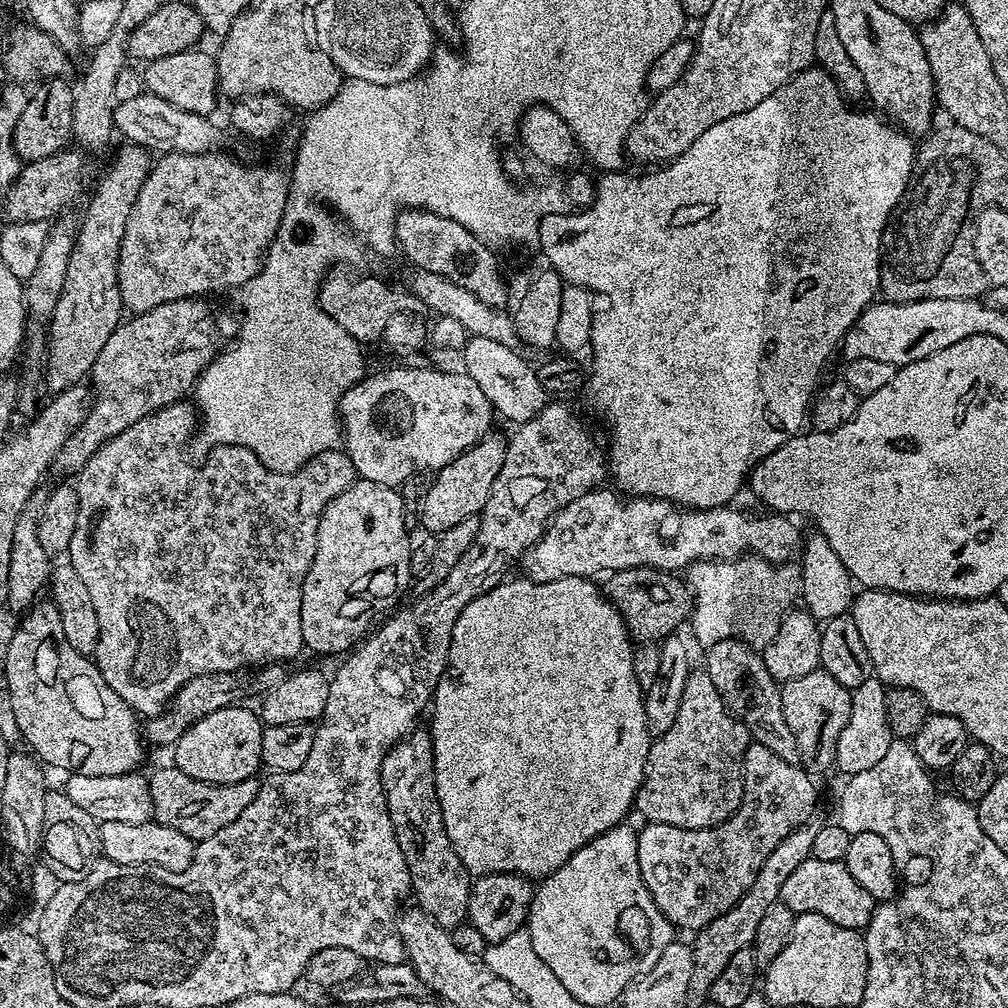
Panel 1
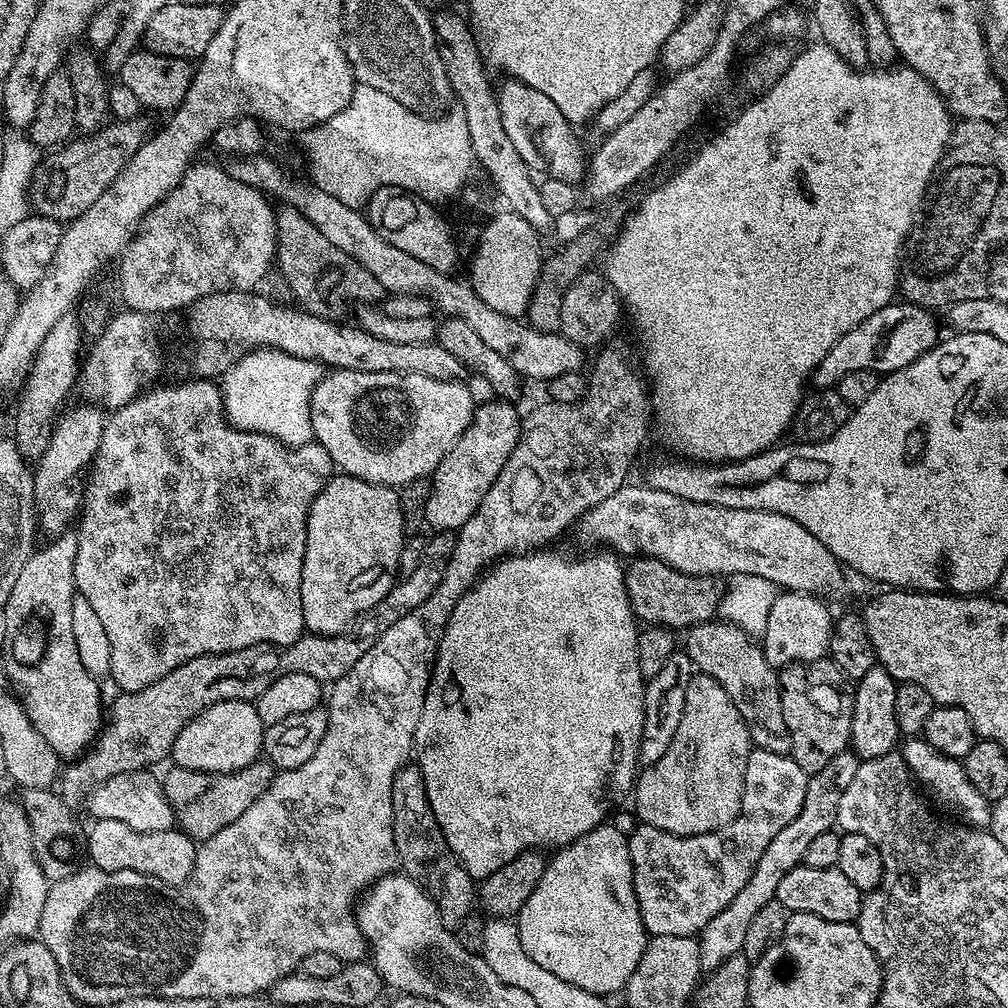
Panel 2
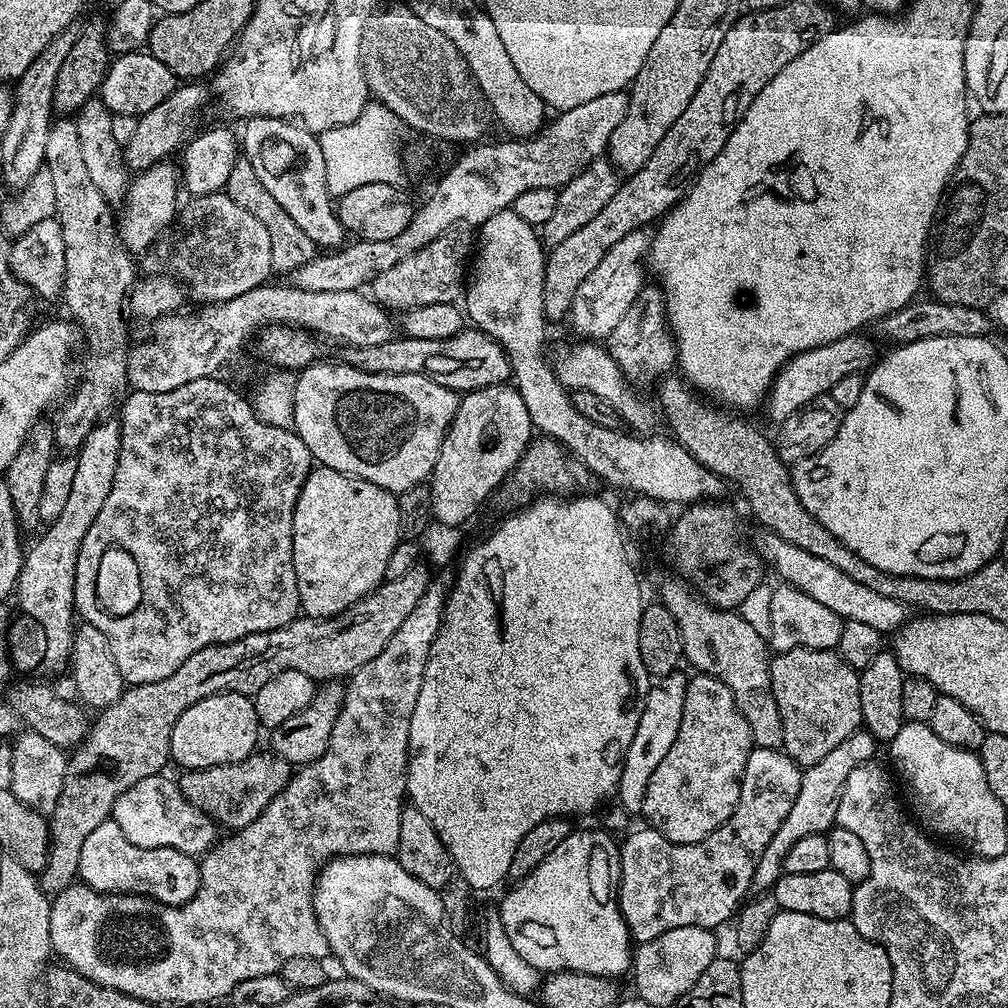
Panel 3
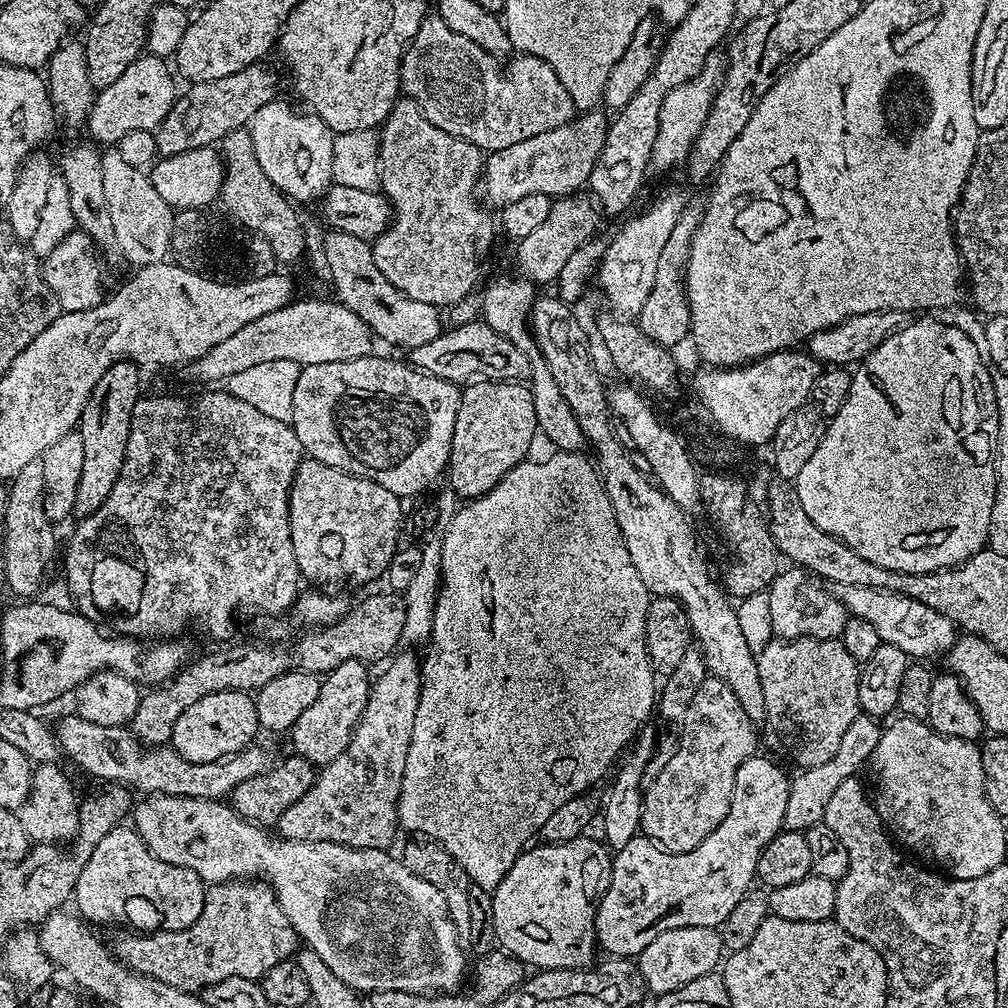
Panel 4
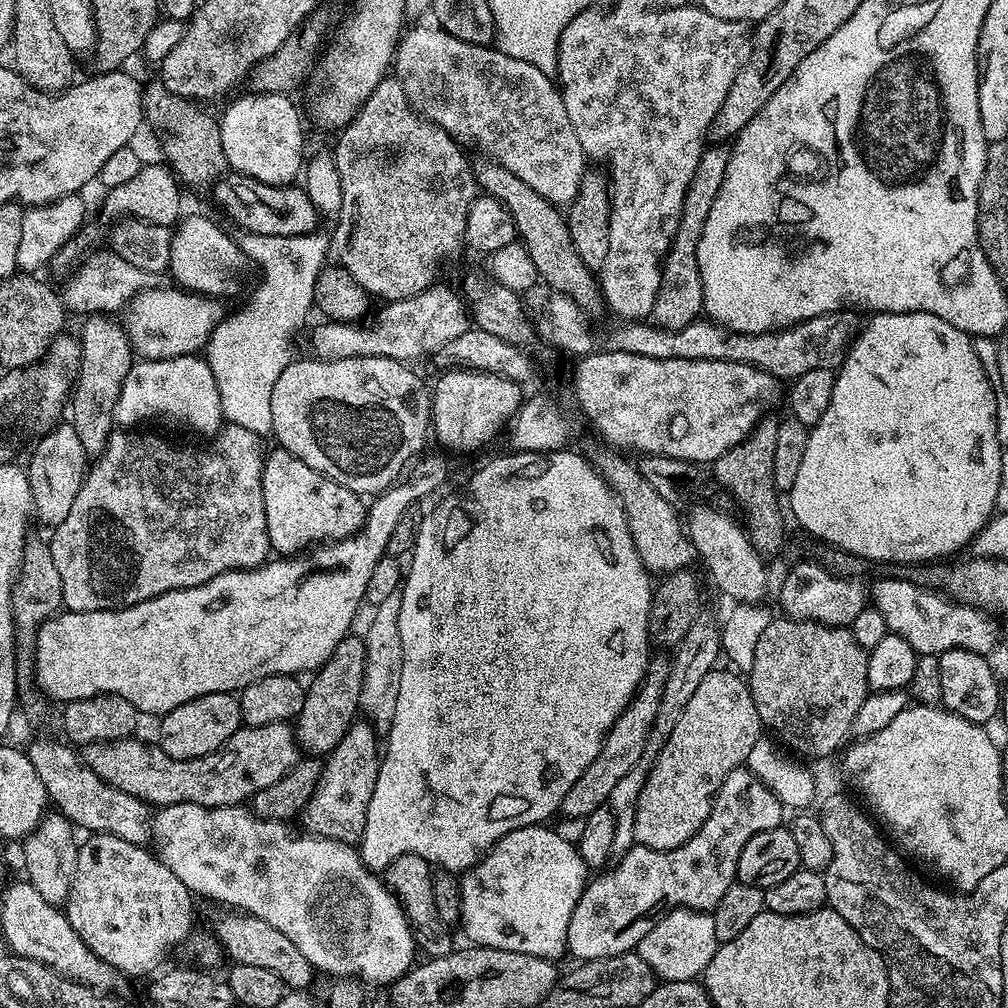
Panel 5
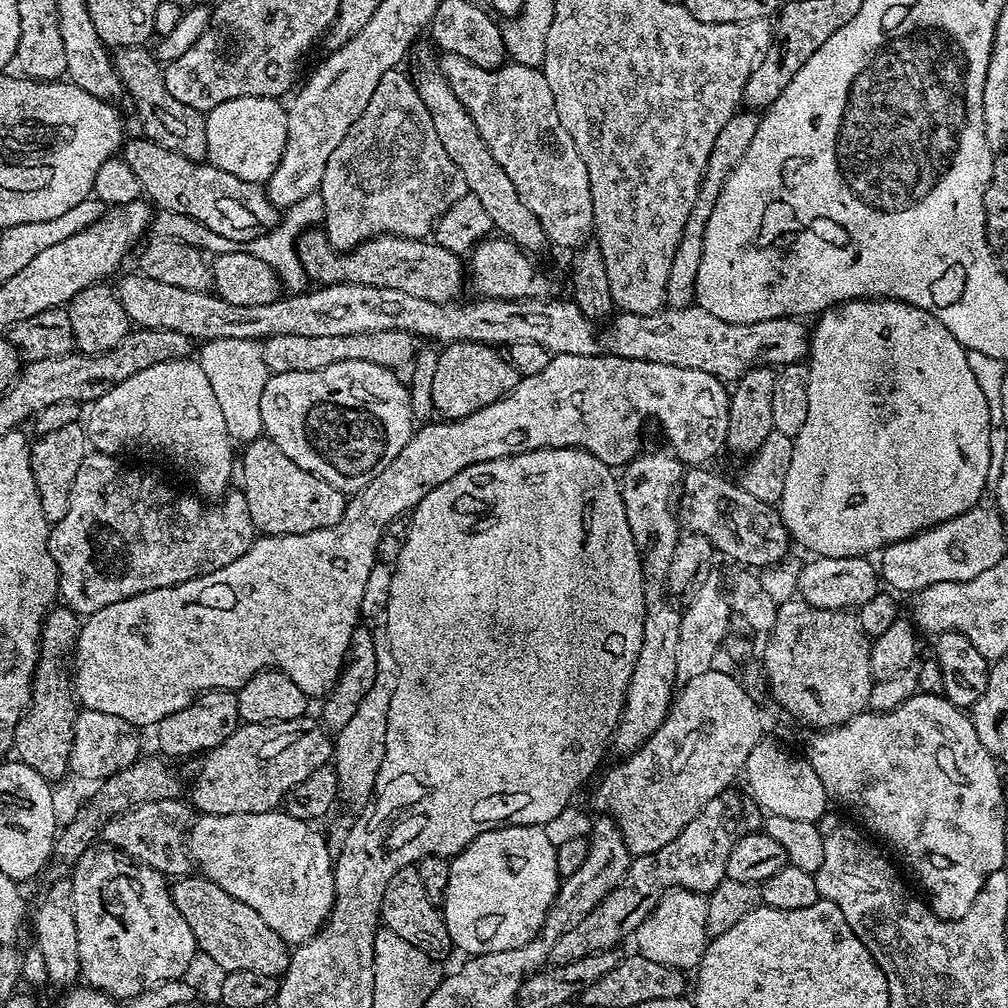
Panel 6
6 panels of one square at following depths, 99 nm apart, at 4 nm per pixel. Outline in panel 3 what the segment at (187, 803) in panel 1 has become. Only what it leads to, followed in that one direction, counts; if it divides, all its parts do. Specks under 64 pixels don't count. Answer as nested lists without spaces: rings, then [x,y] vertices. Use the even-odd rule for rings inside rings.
[[[257,750],[242,758],[237,764],[194,768],[185,771],[183,775],[184,777],[179,777],[178,783],[186,802],[202,810],[202,814],[216,821],[221,829],[235,830],[250,826],[250,822],[254,822],[254,818],[258,818],[262,810],[270,806],[274,797],[292,779],[294,768],[286,762],[286,758],[282,758],[276,752]]]

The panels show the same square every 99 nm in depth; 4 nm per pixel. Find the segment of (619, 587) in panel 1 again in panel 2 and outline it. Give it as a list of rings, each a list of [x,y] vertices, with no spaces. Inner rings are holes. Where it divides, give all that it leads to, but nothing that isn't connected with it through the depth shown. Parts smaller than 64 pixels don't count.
[[[649,556],[635,557],[629,564],[632,565],[627,565],[624,588],[630,598],[632,615],[641,625],[659,624],[662,628],[687,630],[693,624],[706,624],[717,619],[722,588],[716,585],[719,583],[713,577],[691,576]]]

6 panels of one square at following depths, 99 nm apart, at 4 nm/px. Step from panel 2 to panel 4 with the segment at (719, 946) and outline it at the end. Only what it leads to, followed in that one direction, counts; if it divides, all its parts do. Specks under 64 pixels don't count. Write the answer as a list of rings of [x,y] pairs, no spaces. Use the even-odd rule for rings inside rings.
[[[863,714],[856,716],[854,722],[850,722],[850,726],[846,729],[842,746],[838,746],[838,751],[834,753],[834,758],[830,758],[830,762],[822,762],[822,766],[799,769],[795,773],[797,776],[791,777],[784,815],[784,828],[787,831],[804,832],[823,821],[826,806],[830,802],[830,797],[834,795],[834,790],[838,790],[838,785],[846,778],[856,776],[859,768],[867,760],[869,763],[873,759],[882,731],[881,725],[876,724],[879,723],[873,717]]]

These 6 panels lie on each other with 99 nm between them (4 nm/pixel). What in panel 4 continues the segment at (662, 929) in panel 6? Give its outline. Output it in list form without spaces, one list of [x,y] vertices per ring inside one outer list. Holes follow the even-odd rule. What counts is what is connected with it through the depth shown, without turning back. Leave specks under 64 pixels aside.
[[[690,926],[666,930],[666,934],[658,934],[658,938],[654,938],[654,942],[650,942],[638,957],[645,989],[652,994],[678,990],[686,986],[686,982],[694,982],[694,978],[702,978],[702,974],[713,971],[721,963],[720,952],[722,941],[717,929]]]

